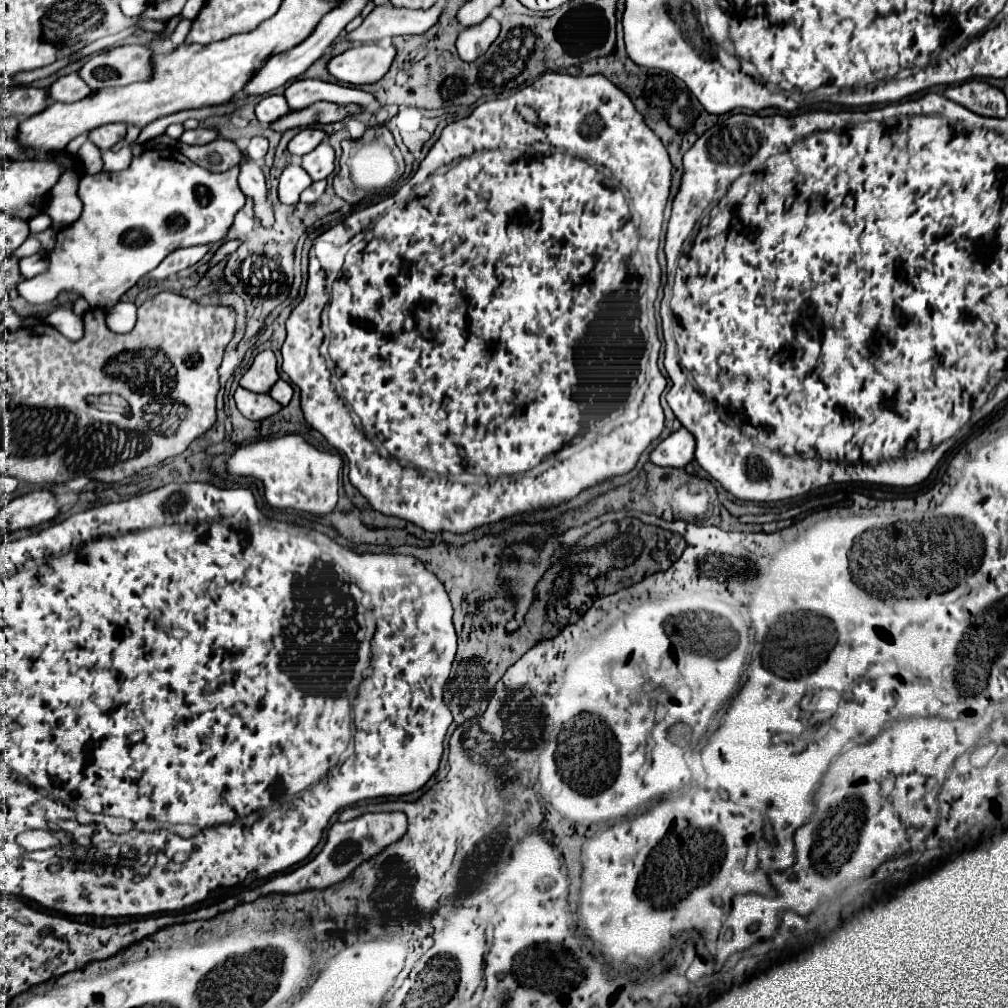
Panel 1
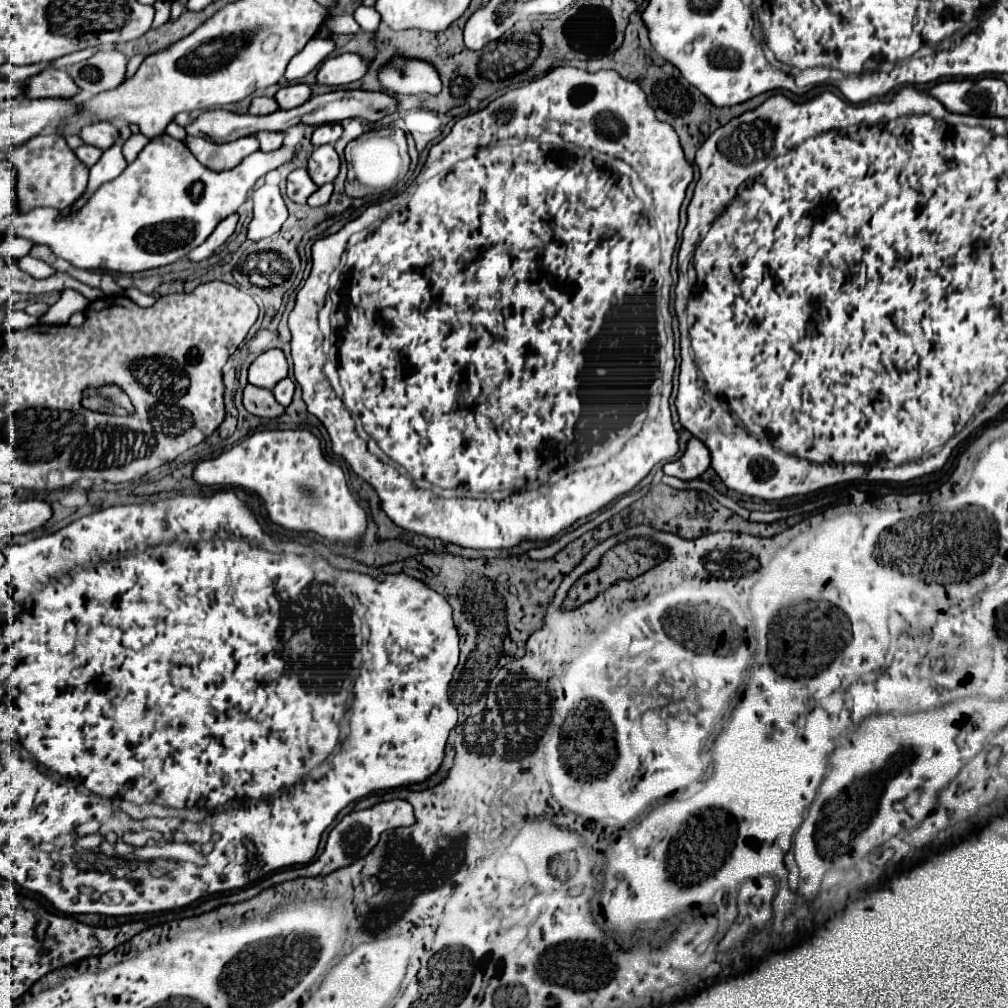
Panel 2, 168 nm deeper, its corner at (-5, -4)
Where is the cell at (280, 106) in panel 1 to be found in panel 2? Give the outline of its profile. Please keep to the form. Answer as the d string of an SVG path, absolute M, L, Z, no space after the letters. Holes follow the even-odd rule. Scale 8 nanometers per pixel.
M254 97L248 111L252 115L266 115L266 113L274 113L274 109L278 109L278 103L272 97Z

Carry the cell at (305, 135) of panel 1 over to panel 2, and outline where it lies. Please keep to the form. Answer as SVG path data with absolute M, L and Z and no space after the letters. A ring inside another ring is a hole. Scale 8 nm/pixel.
M328 123L328 125L320 125L316 127L314 135L312 135L312 145L314 147L320 147L324 143L332 143L332 141L338 141L342 137L342 125L340 123Z

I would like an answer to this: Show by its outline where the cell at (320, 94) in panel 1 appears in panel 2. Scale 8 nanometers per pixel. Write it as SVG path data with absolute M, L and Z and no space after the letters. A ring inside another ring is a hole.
M296 83L296 85L288 85L288 87L280 87L274 95L276 103L280 109L294 109L302 103L306 103L310 99L310 87L304 83Z

